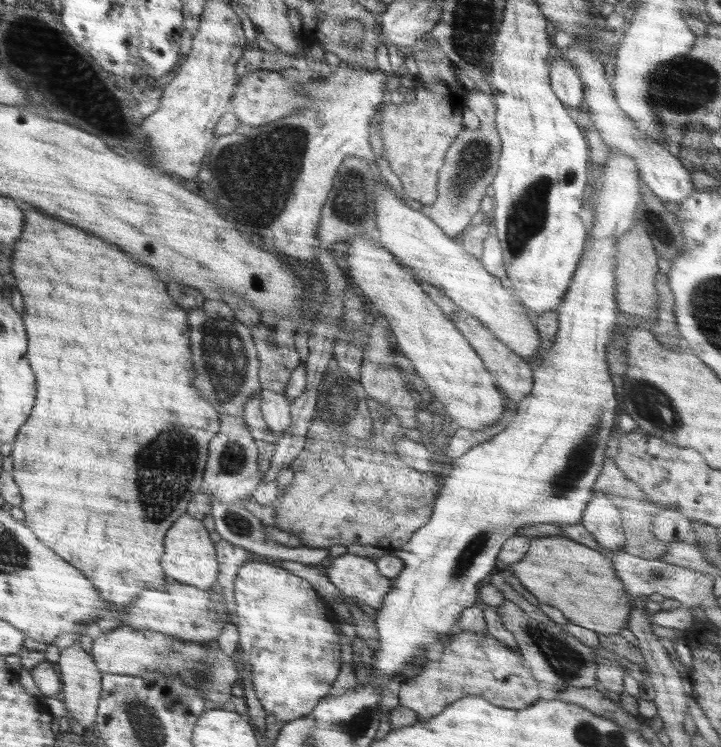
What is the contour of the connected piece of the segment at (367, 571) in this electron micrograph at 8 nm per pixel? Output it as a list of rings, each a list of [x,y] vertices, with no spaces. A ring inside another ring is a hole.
[[[342,554],[326,563],[326,574],[340,594],[379,609],[393,581],[379,573],[373,558]]]

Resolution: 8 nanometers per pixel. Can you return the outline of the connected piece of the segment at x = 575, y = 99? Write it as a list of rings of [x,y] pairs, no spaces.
[[[559,55],[550,60],[551,88],[558,100],[576,114],[583,108],[584,84],[576,74],[574,65]]]

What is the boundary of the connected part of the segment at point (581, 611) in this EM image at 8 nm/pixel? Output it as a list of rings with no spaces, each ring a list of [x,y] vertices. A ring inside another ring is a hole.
[[[563,535],[536,537],[529,542],[526,556],[509,565],[508,570],[540,603],[554,606],[581,628],[598,634],[618,634],[627,628],[631,611],[629,596],[614,572],[614,561],[596,549]]]

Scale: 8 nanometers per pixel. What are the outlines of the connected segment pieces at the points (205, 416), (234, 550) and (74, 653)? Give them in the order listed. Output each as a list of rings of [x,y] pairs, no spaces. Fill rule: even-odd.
[[[34,210],[24,211],[24,213],[28,220],[23,224],[22,238],[26,242],[16,244],[14,248],[16,258],[12,260],[12,274],[16,278],[16,288],[20,290],[26,306],[24,320],[28,320],[28,340],[32,340],[32,344],[28,344],[28,358],[32,360],[32,370],[36,372],[36,380],[40,380],[40,400],[36,400],[36,412],[32,412],[32,420],[24,423],[24,432],[20,430],[20,436],[16,436],[16,440],[13,440],[10,452],[13,464],[11,473],[15,484],[20,486],[19,492],[22,492],[22,498],[24,498],[20,508],[26,514],[28,528],[36,528],[36,536],[40,536],[44,544],[48,544],[50,548],[56,548],[56,552],[60,552],[60,556],[64,556],[64,560],[68,560],[70,564],[76,564],[76,568],[80,568],[92,580],[92,584],[100,588],[100,596],[108,604],[122,608],[122,606],[128,606],[130,600],[134,600],[144,588],[164,588],[166,585],[165,572],[159,560],[164,555],[164,534],[180,516],[186,514],[192,496],[203,489],[203,472],[209,455],[208,444],[219,431],[221,415],[196,390],[192,390],[190,378],[194,376],[194,370],[190,362],[192,354],[188,348],[188,342],[190,342],[188,316],[186,316],[186,310],[178,308],[172,302],[172,298],[166,294],[164,282],[156,280],[150,268],[140,266],[130,256],[126,256],[120,248],[104,242],[98,236],[86,234],[84,230],[74,226],[66,226],[64,222],[50,220],[44,214]],[[142,434],[148,434],[148,440],[140,442]]]
[[[221,539],[216,543],[215,552],[219,564],[219,576],[217,581],[222,586],[223,599],[225,600],[229,614],[234,614],[235,598],[233,582],[235,581],[238,569],[249,561],[262,561],[264,558],[240,548],[227,540]]]
[[[79,642],[60,651],[56,663],[62,676],[64,703],[69,716],[82,727],[94,725],[101,697],[101,675],[93,658]]]

